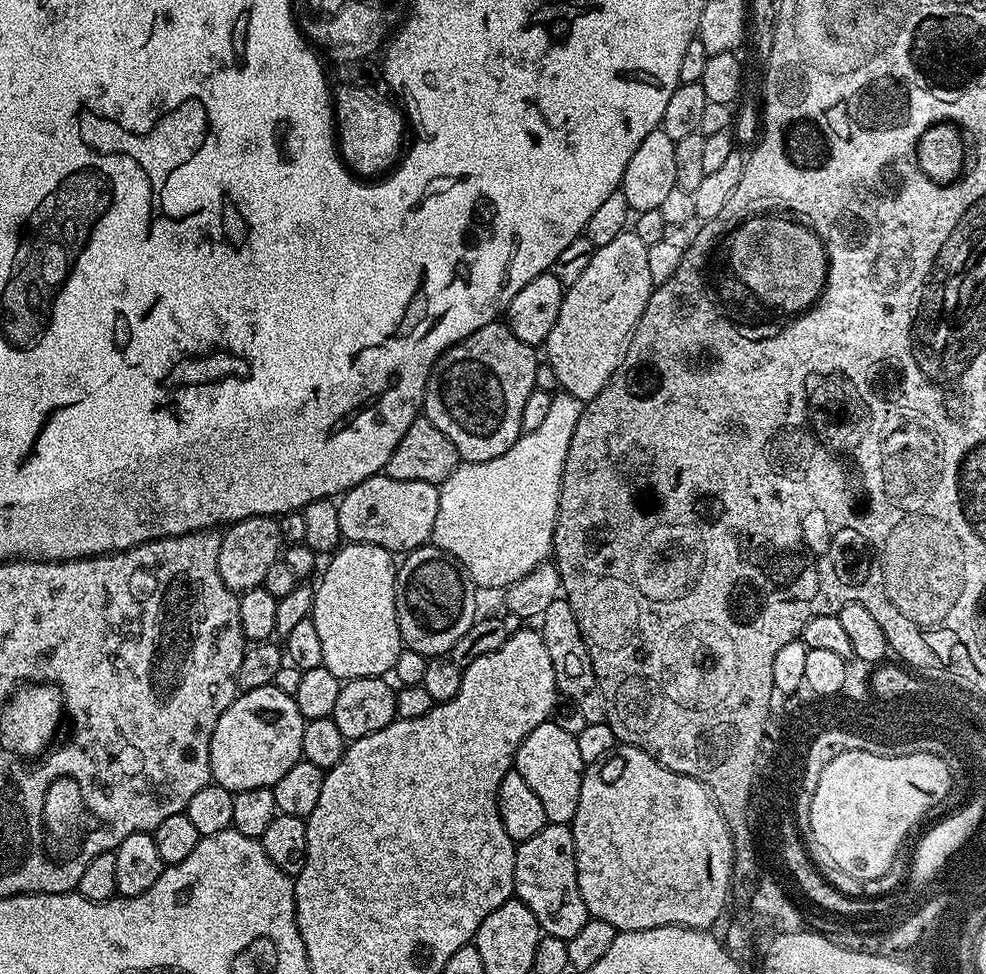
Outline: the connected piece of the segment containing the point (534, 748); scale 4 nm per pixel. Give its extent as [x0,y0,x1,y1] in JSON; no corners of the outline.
[514,722,585,825]

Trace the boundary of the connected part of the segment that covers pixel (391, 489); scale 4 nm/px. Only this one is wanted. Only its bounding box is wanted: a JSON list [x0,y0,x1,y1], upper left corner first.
[336,474,439,554]

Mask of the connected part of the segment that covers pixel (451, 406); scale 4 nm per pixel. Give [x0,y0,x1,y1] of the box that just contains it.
[423,322,537,464]

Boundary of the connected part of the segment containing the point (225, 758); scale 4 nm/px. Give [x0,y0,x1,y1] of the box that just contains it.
[210,684,306,794]

